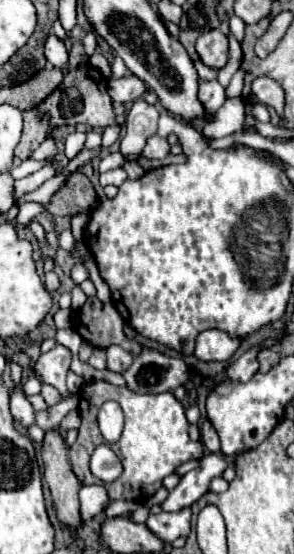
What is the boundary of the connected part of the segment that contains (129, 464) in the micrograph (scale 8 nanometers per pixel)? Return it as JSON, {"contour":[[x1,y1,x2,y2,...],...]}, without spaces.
{"contour":[[97,380,97,382,89,382,81,388,79,392,79,416,81,416,81,428,79,428,79,438,77,442,69,448,69,460,73,466,73,472,77,474,81,484,95,484,95,478,89,474,89,458,91,452,95,450,95,446,105,444,105,438,99,434,97,428,97,412,99,406,107,400,115,400,121,404,123,414,125,414,125,430,121,434,121,438,113,444,109,444,109,448,113,448,113,452,117,452,117,456,123,462,123,476,115,482,115,484,105,484,107,490,107,504,105,508,113,502,113,500,147,500,151,498,163,484,163,478,169,476,171,472,175,472,175,468,179,468,183,463,190,460,199,460,204,455,203,446,189,446,191,442,187,428,189,422,185,418,185,410,181,406,181,402,171,394,135,394,123,386,113,386,105,380]]}

